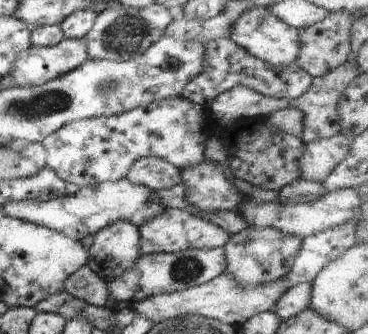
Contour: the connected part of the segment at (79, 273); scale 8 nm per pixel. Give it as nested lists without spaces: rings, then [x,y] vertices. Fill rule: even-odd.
[[[84,264],[76,271],[73,271],[63,282],[62,289],[72,297],[81,299],[84,303],[98,306],[104,306],[104,301],[108,299],[109,291],[107,283],[96,277],[96,274]],[[83,279],[83,287],[76,288],[74,282]]]

